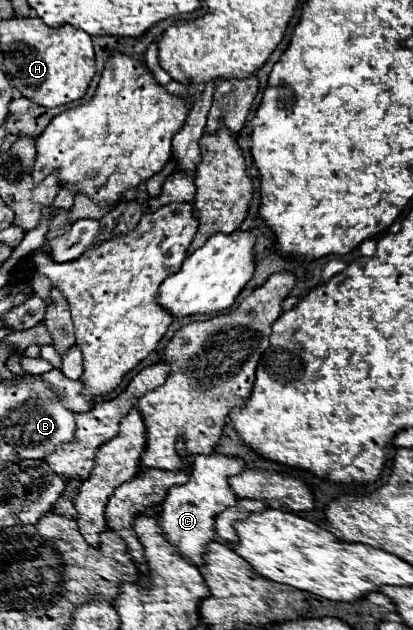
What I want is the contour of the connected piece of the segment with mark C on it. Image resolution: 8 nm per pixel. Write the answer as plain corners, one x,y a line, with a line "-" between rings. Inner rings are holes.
198,454
194,458
194,470
186,484
174,486
168,490
162,506
160,506
160,524
164,530
164,536
170,538
170,542
176,546
176,550
190,558
192,564
202,564
204,546
212,540
218,540
214,532
214,518
228,506
234,506
238,502
238,496
230,492
230,476
246,470
248,464
240,456
226,456
226,454

